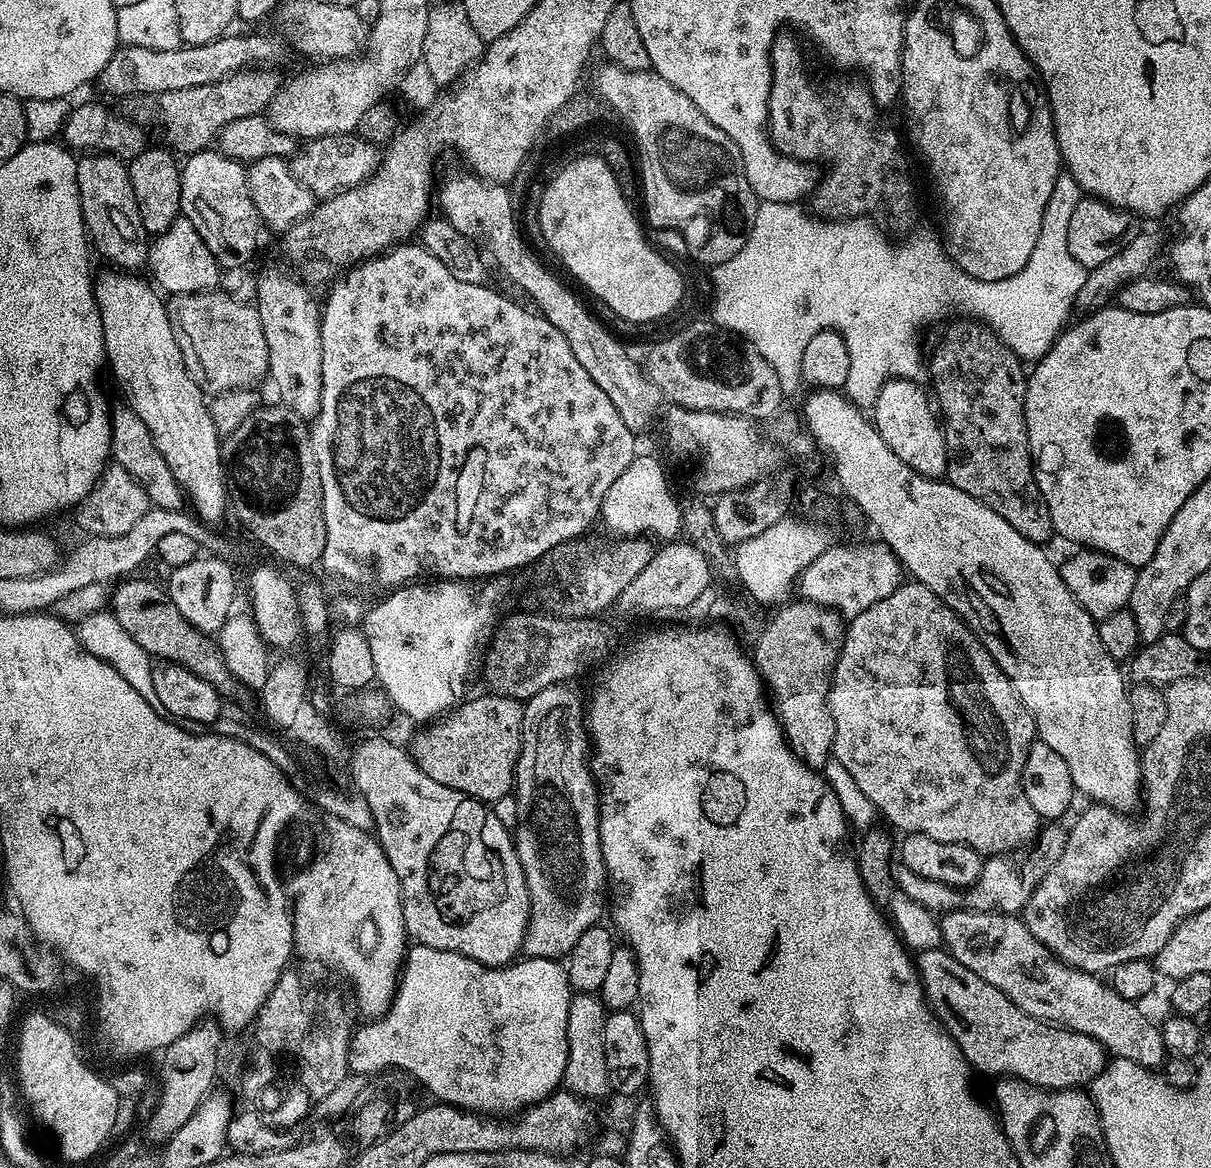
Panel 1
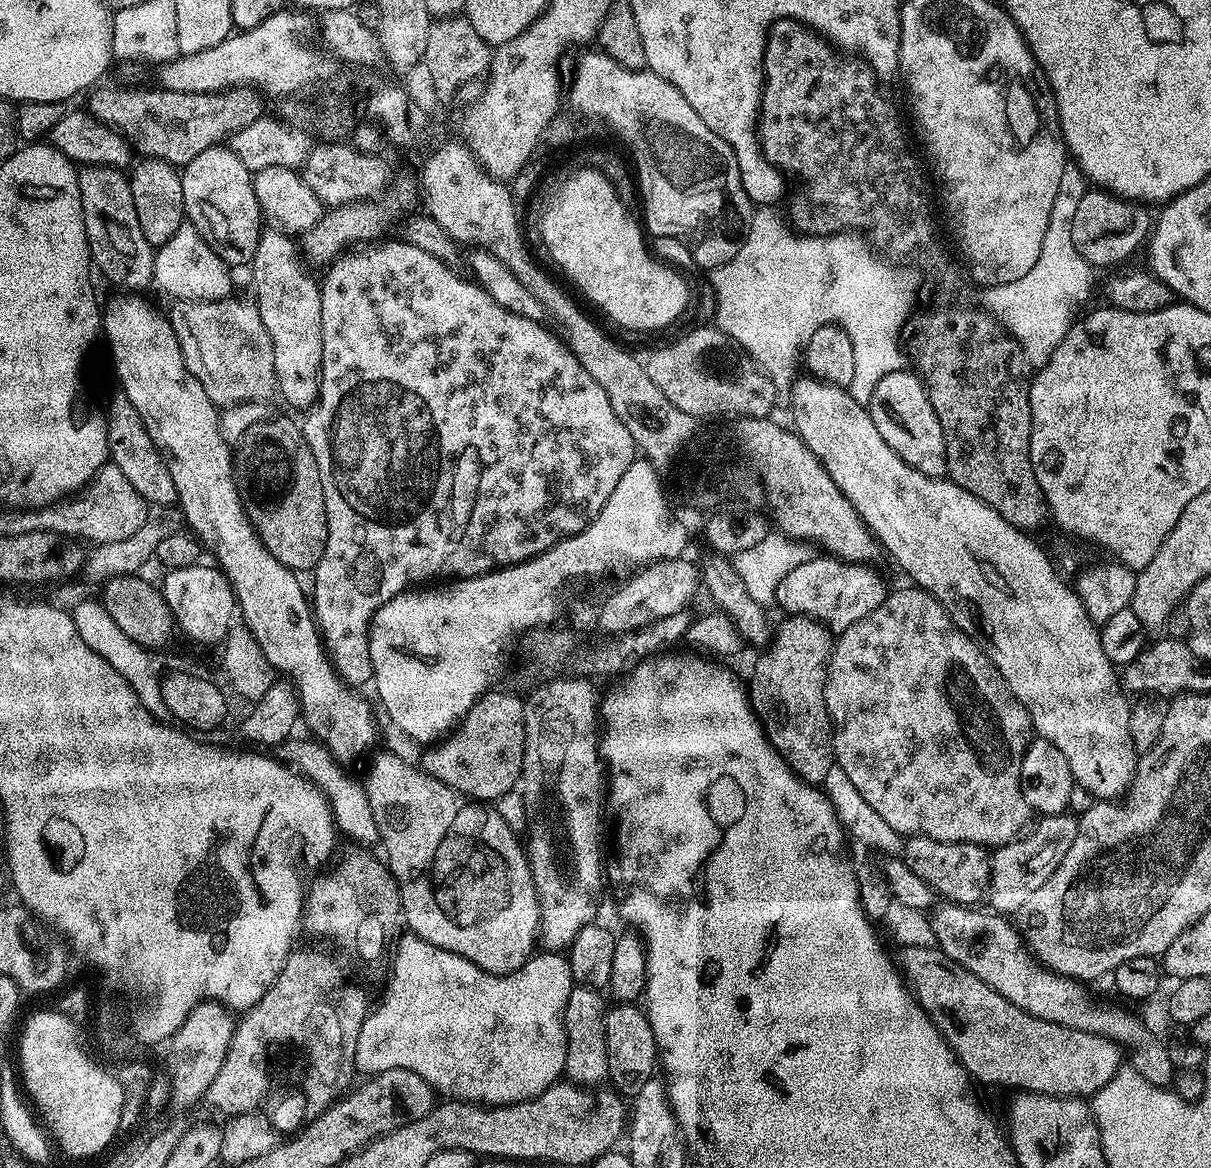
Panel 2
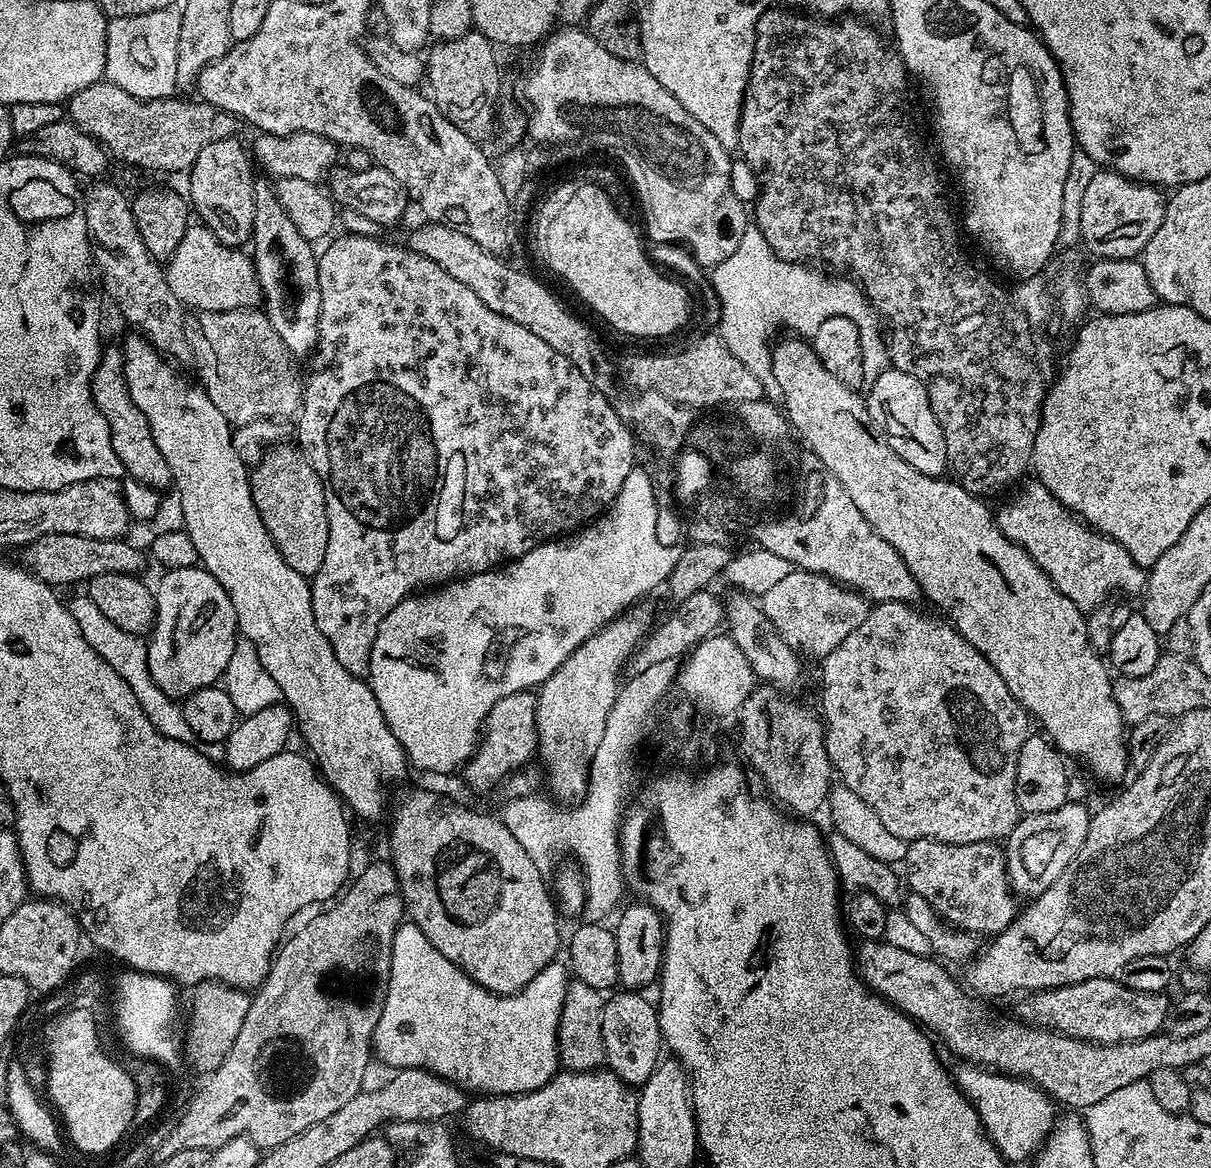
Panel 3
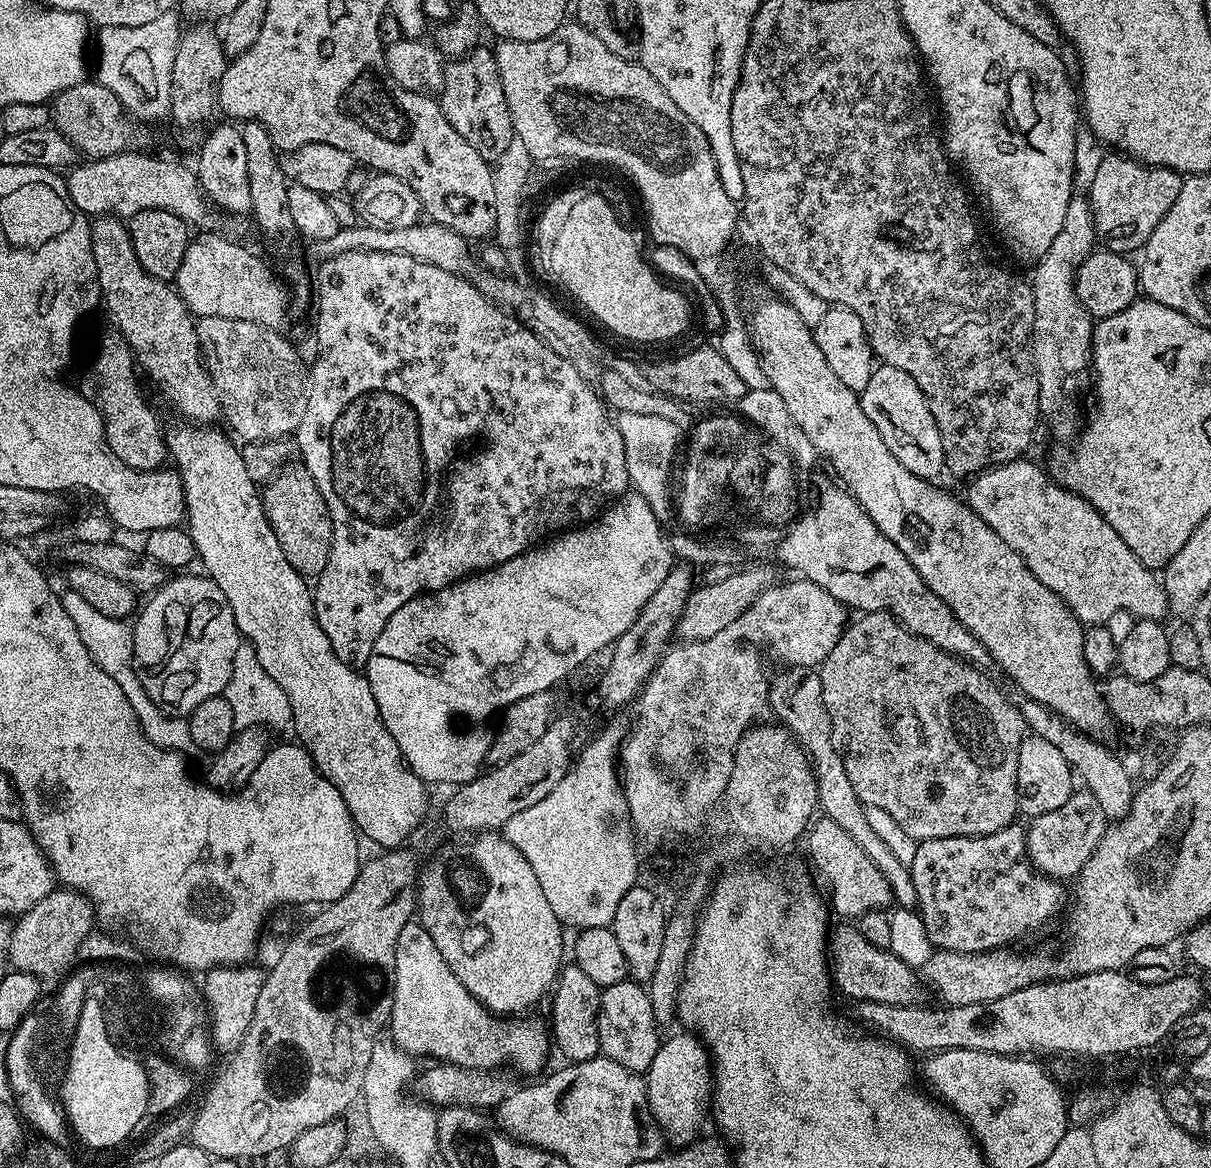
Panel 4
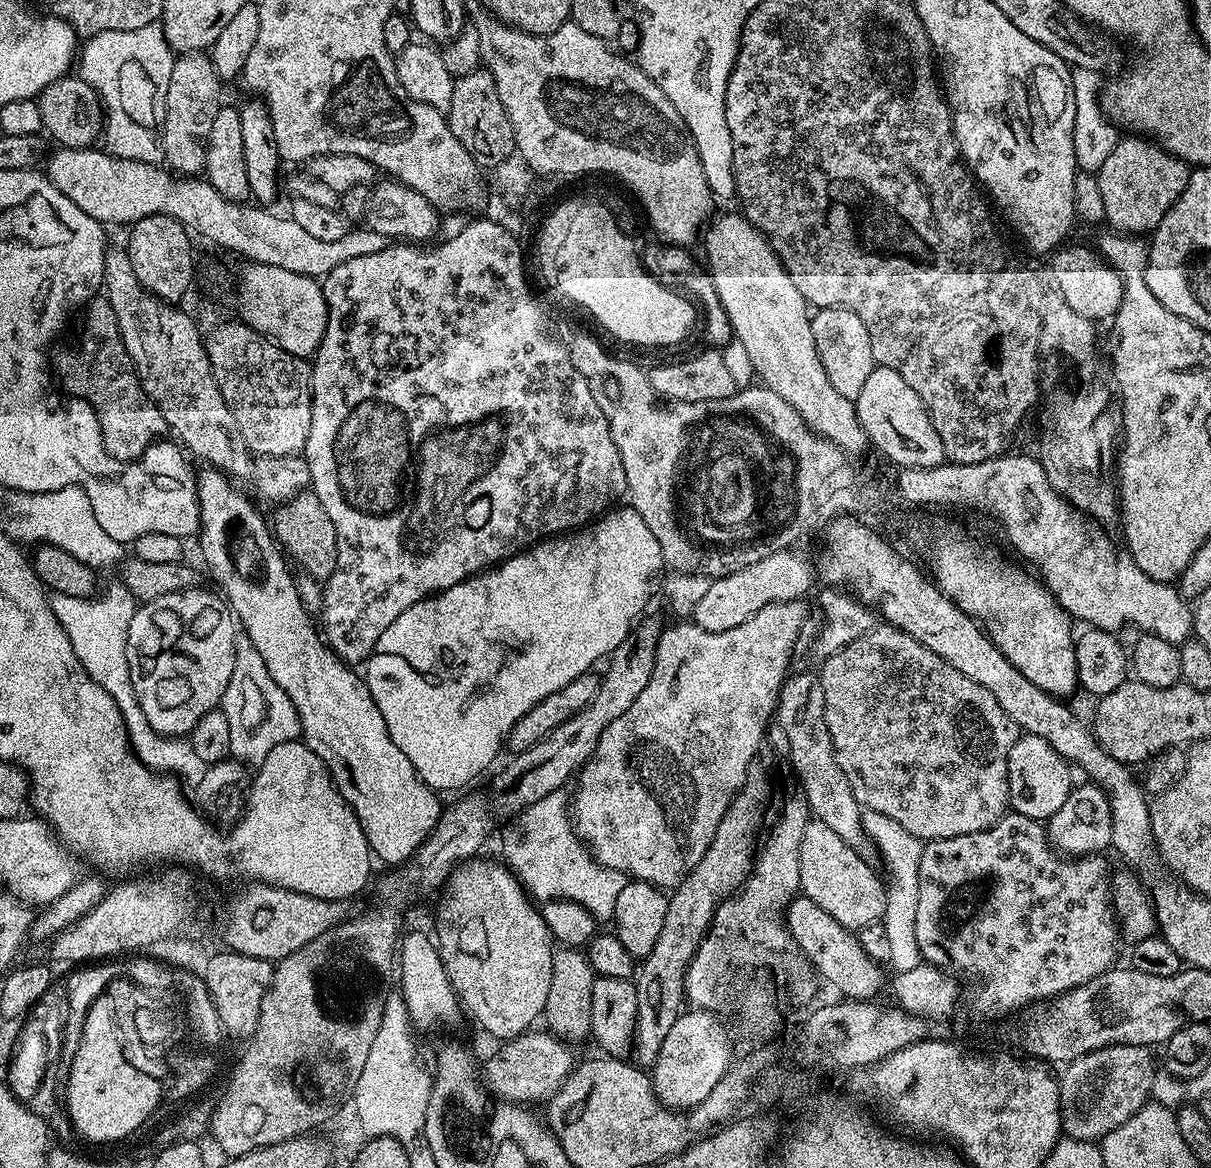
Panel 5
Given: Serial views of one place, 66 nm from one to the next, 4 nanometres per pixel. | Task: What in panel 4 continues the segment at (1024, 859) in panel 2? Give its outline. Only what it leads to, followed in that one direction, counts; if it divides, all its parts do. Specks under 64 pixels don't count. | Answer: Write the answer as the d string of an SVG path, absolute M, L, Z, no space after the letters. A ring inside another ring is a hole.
M1089 791L1075 792L1065 805L1031 819L1025 833L1025 853L1029 863L1043 875L1066 880L1079 875L1090 854L1097 848L1108 827L1108 819Z

